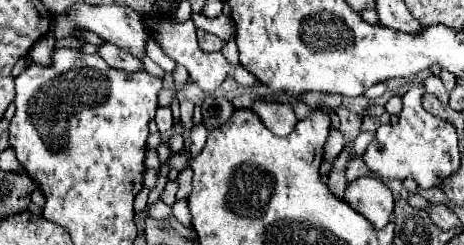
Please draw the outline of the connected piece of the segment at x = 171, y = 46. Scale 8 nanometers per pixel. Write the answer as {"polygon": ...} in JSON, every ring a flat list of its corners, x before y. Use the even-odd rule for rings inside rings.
{"polygon":[[163,17,157,27,155,27,155,33,153,33,153,39,163,47,163,51,179,65,185,65,193,83,197,83,203,91,213,91,217,89,227,75,233,75,235,81,239,83,239,87,255,87,259,85,257,77,253,77,253,73,247,73,247,69,243,69,241,65,231,65,229,61,223,56,222,52,205,53,199,49,197,45,197,35,195,35,195,25,193,21,185,21,185,23,179,23,179,25,173,25,169,21,169,17]]}

